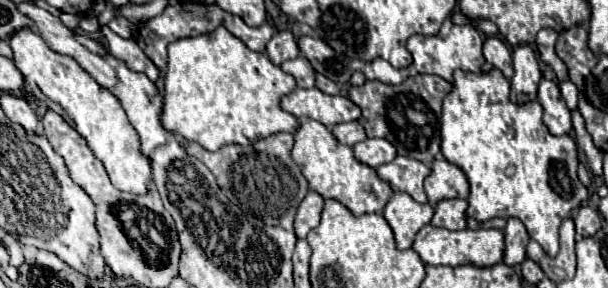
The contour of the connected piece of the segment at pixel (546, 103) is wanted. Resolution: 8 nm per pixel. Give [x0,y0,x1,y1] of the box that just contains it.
[537,79,573,135]

